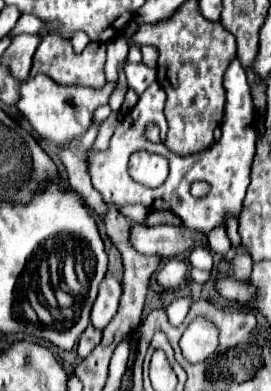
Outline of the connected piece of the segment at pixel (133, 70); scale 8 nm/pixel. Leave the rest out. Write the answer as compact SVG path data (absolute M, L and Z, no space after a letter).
M125 63L123 73L127 77L129 87L133 87L139 93L143 93L143 89L147 89L147 85L151 85L155 81L155 71L147 69L143 63Z

